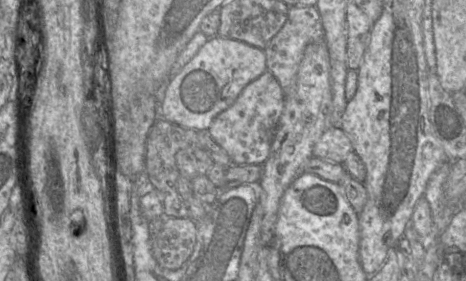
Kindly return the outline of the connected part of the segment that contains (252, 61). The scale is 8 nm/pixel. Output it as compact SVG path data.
M218 35L211 37L180 72L172 75L166 85L159 118L189 129L209 130L217 115L229 108L243 89L266 71L263 49Z

